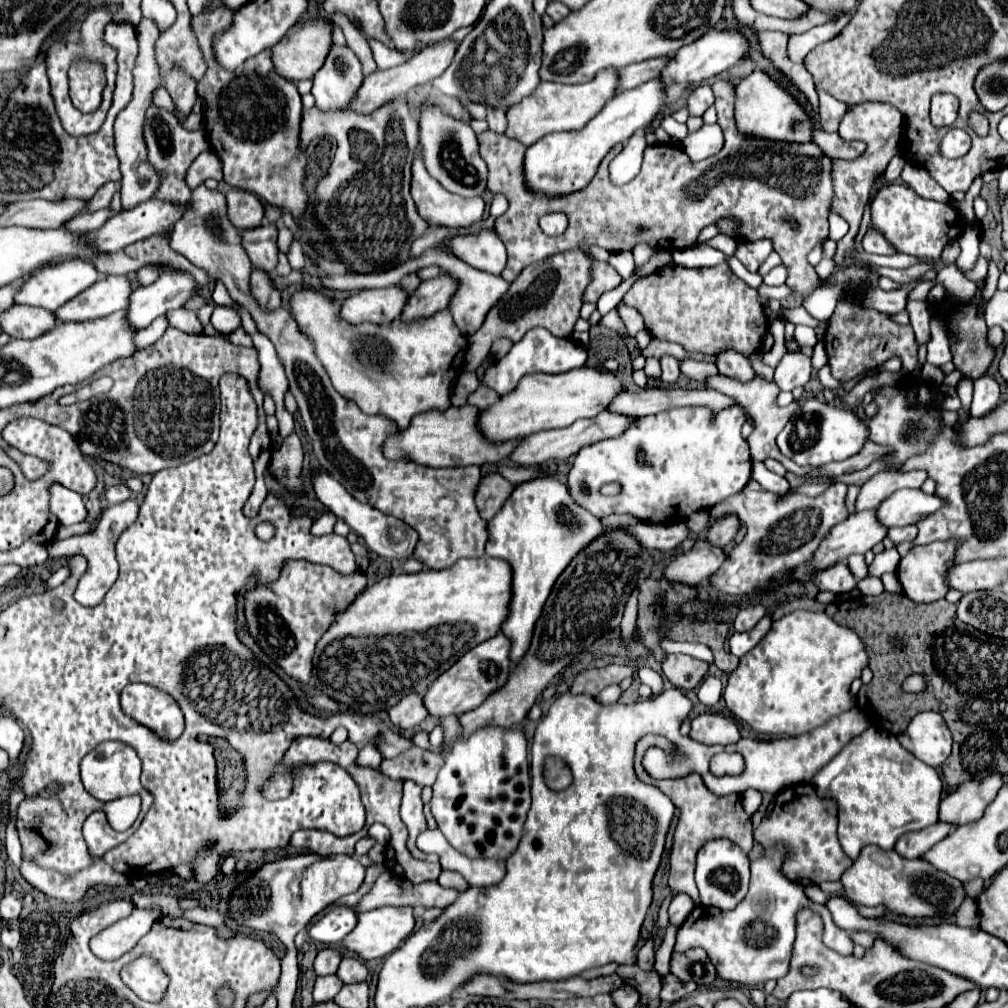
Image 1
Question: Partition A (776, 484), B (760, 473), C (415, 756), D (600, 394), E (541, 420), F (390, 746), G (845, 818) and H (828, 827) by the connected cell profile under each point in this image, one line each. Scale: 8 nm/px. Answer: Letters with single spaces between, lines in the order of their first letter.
A B
C
D E
F
G
H

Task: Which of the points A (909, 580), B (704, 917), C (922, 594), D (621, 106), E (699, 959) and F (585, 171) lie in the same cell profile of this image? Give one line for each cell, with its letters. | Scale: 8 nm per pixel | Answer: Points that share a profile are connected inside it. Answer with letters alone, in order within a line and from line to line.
A C
B
D F
E

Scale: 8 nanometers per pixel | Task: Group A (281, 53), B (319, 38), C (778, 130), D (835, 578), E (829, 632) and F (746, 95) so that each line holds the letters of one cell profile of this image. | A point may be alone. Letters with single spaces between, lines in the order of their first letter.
A B
C F
D
E

